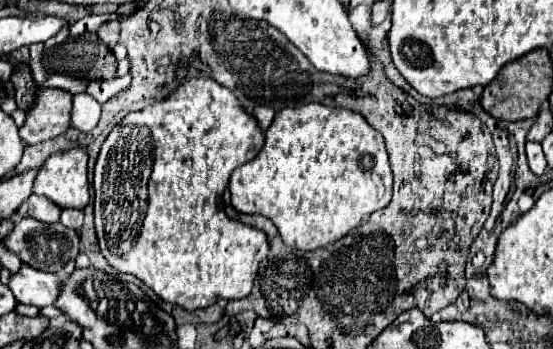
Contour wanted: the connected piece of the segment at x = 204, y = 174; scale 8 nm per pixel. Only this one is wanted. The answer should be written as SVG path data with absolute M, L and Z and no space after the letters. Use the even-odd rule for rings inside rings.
M191 78L187 82L183 82L181 86L177 86L173 92L169 92L167 98L163 98L161 102L155 102L143 110L137 112L129 112L107 136L107 140L101 146L99 158L95 162L95 178L93 178L93 188L95 188L95 228L97 228L97 238L99 238L99 248L101 254L107 258L107 262L117 268L119 272L127 272L137 276L143 284L147 284L159 298L163 298L165 302L177 304L185 310L199 310L199 308L207 308L219 300L239 300L245 298L251 292L251 284L257 276L257 268L259 262L269 254L269 242L265 232L259 232L253 226L245 226L237 220L231 220L221 204L221 196L227 188L227 180L231 176L231 172L239 166L243 166L245 162L253 160L261 148L265 144L265 134L259 128L257 120L253 114L249 114L237 100L237 96L233 92L229 92L225 86L217 84L213 78Z

